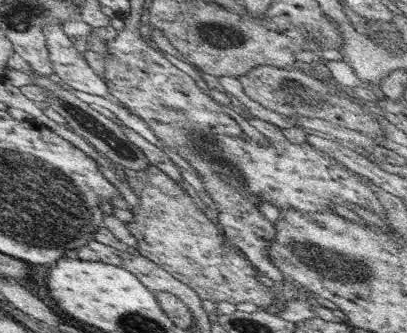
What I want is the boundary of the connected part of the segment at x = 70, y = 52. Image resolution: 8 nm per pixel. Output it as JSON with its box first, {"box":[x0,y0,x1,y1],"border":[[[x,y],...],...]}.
{"box":[43,25,108,97],"border":[[[45,25],[43,32],[46,46],[50,50],[54,73],[64,81],[64,85],[92,95],[107,97],[108,86],[88,64],[83,51],[76,49],[75,44],[64,34],[62,25]]]}

